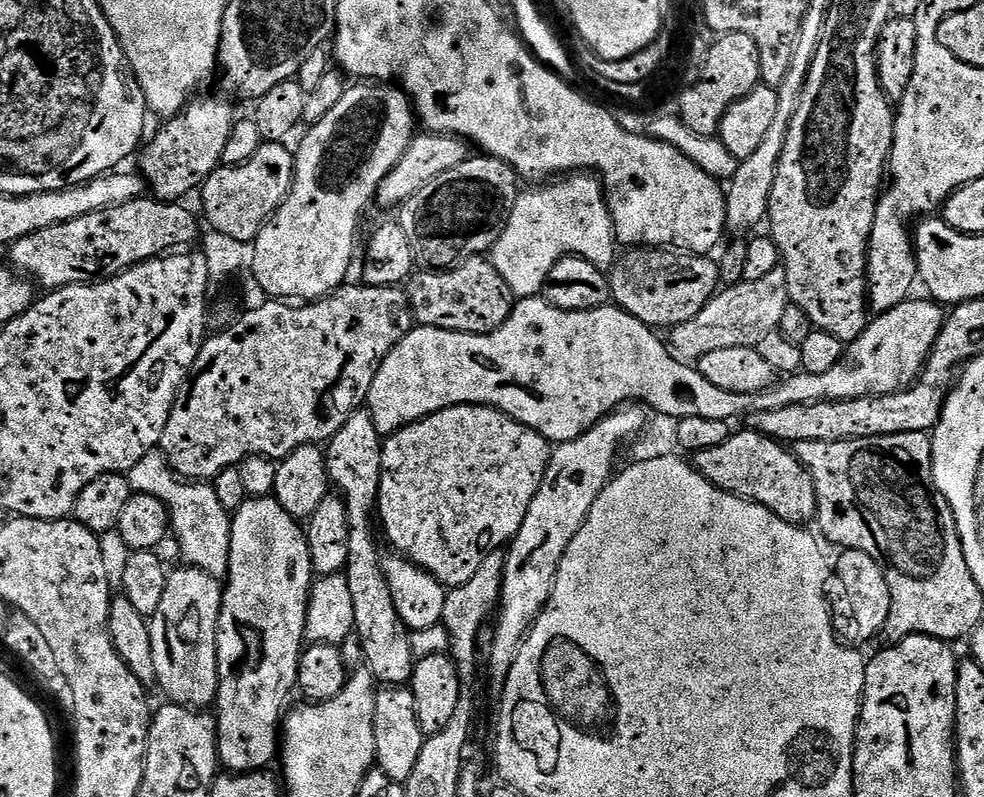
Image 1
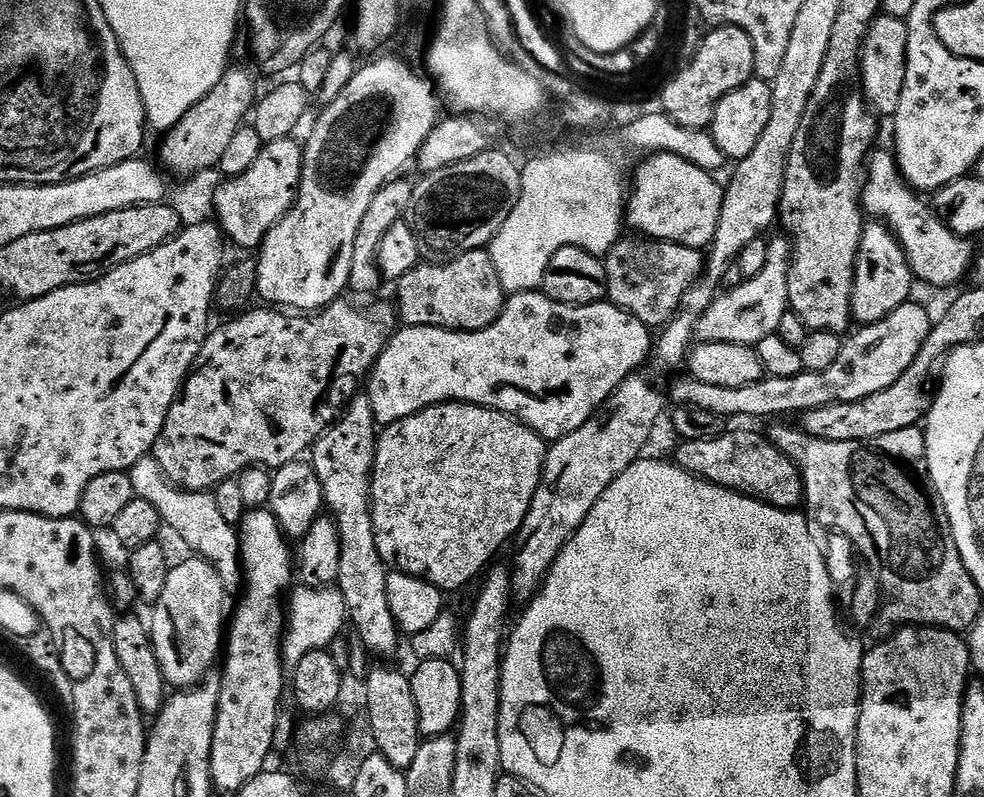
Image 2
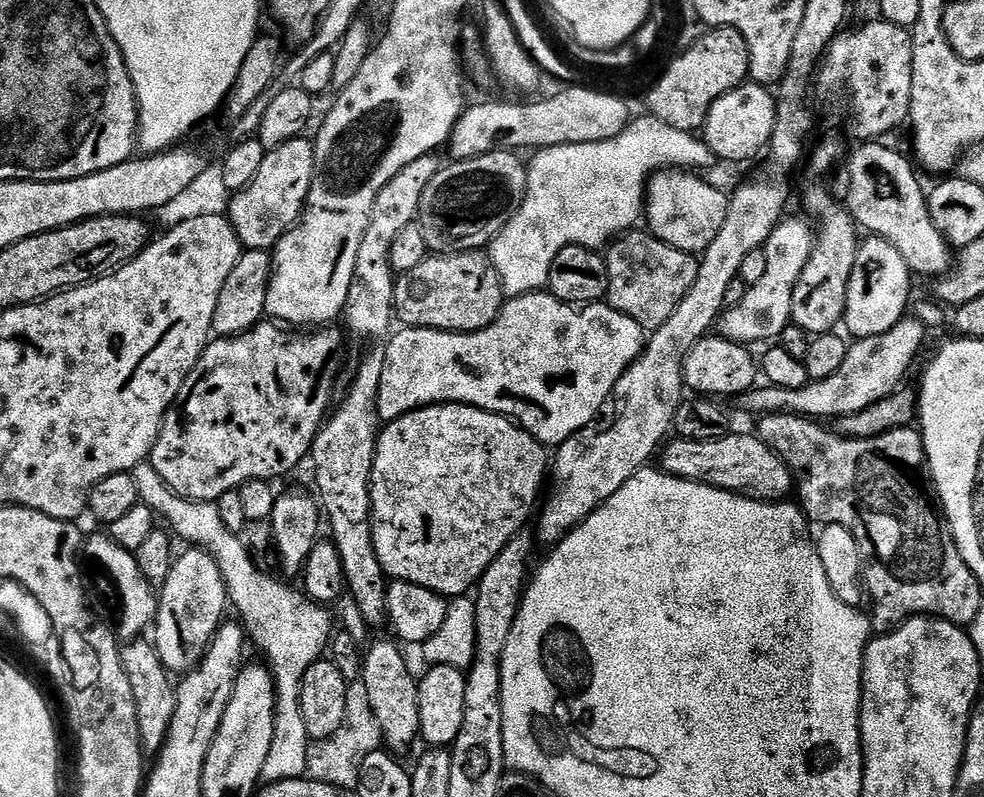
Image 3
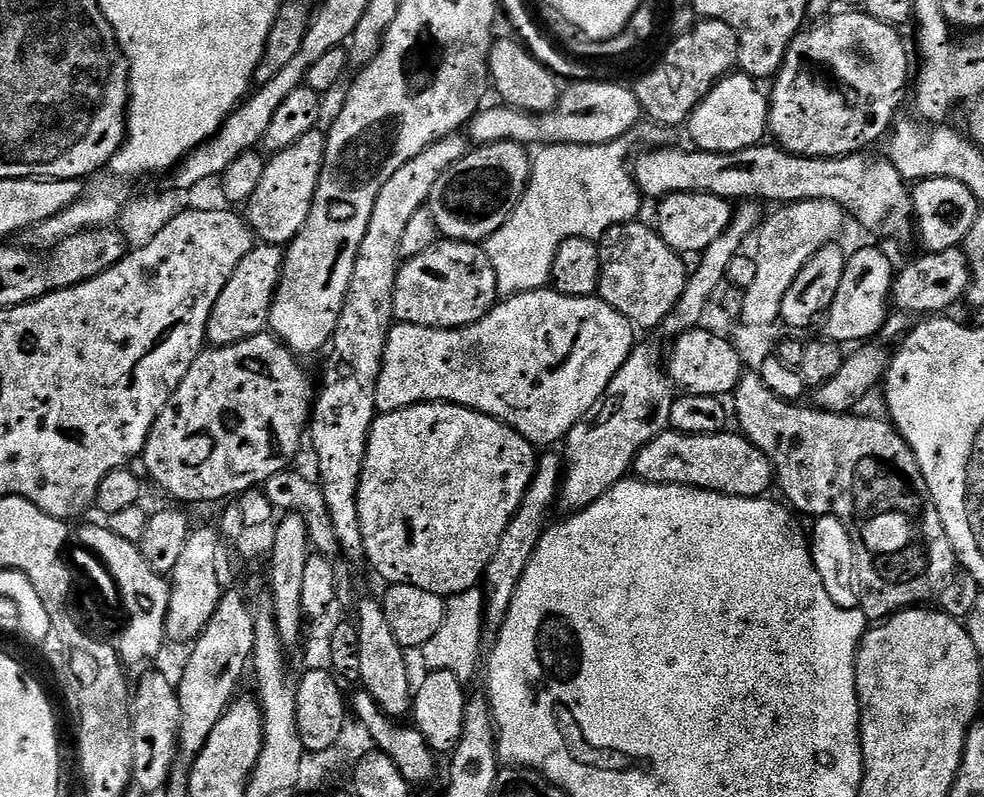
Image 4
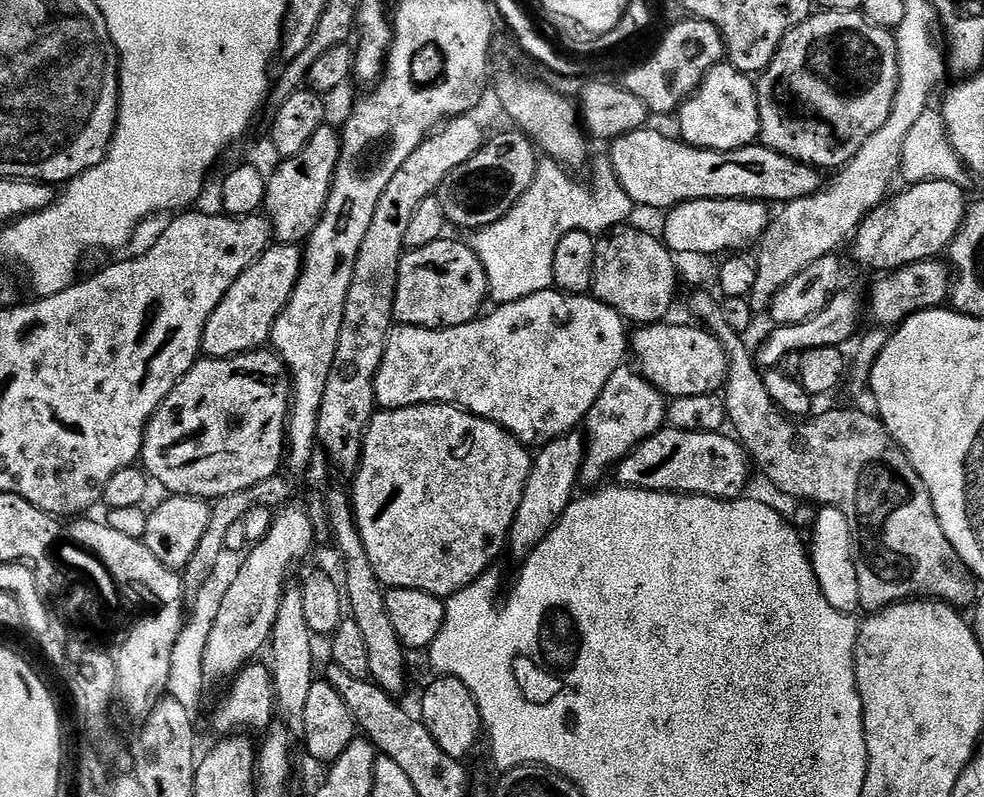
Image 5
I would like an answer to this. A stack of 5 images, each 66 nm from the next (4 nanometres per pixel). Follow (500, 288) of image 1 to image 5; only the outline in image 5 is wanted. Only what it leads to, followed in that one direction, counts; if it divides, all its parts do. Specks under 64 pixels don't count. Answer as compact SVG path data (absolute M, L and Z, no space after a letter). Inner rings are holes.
M441 238L430 242L430 246L410 248L400 257L398 266L398 286L394 294L393 321L400 326L415 326L416 328L453 328L462 326L477 319L481 315L484 300L489 299L488 279L486 270L472 249L471 243L460 240Z

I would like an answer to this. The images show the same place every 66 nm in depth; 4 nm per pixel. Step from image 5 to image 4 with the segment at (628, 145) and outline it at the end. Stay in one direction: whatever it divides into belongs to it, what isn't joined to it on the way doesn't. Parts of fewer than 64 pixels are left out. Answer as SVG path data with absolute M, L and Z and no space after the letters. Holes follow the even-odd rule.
M660 146L655 150L644 150L634 160L634 179L645 197L663 198L679 192L705 192L708 196L721 196L729 202L765 202L773 200L773 205L797 204L807 200L829 200L839 204L849 217L852 216L868 232L876 236L889 236L892 240L908 240L914 236L914 213L912 211L912 194L902 174L895 169L891 161L872 154L854 156L795 156L785 152L779 146L764 148L757 146L738 150L737 152L702 152L691 150L683 152L673 146Z

